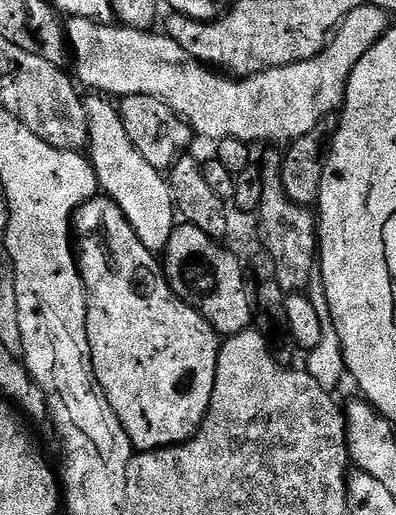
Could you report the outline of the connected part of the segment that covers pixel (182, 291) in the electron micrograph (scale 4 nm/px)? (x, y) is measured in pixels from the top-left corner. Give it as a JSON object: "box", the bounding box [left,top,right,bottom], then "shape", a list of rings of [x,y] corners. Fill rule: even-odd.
{"box":[164,224,255,336],"shape":[[[178,224],[175,225],[164,251],[164,269],[172,292],[176,292],[180,300],[196,308],[196,312],[200,312],[200,316],[204,316],[204,320],[212,324],[219,336],[239,334],[251,329],[253,322],[250,321],[254,318],[255,310],[243,263],[235,251],[234,255],[232,251],[225,250],[224,246],[209,238],[198,227]]]}

